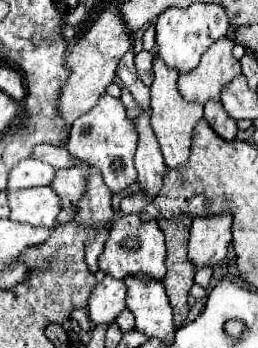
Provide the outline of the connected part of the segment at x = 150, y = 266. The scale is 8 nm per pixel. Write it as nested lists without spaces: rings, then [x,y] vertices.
[[[135,215],[121,217],[113,221],[109,229],[109,239],[105,243],[103,255],[99,255],[99,269],[115,279],[123,279],[125,275],[143,275],[147,279],[163,279],[165,275],[165,239],[157,221],[141,221]]]

